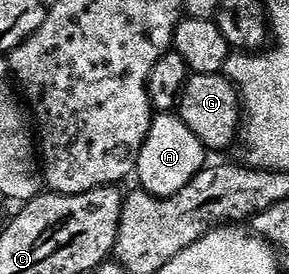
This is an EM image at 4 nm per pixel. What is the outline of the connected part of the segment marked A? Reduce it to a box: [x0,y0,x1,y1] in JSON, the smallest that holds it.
[136,112,208,197]

